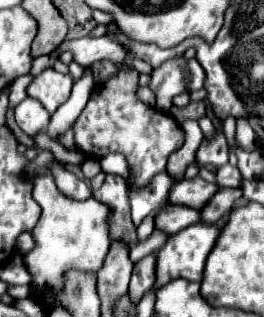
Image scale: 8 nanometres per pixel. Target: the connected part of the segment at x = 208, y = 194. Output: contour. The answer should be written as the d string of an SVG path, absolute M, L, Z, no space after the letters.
M197 176L193 180L181 180L179 184L175 184L173 190L169 192L169 198L173 204L187 204L187 206L203 208L217 190L219 190L217 184L205 182L203 178Z

